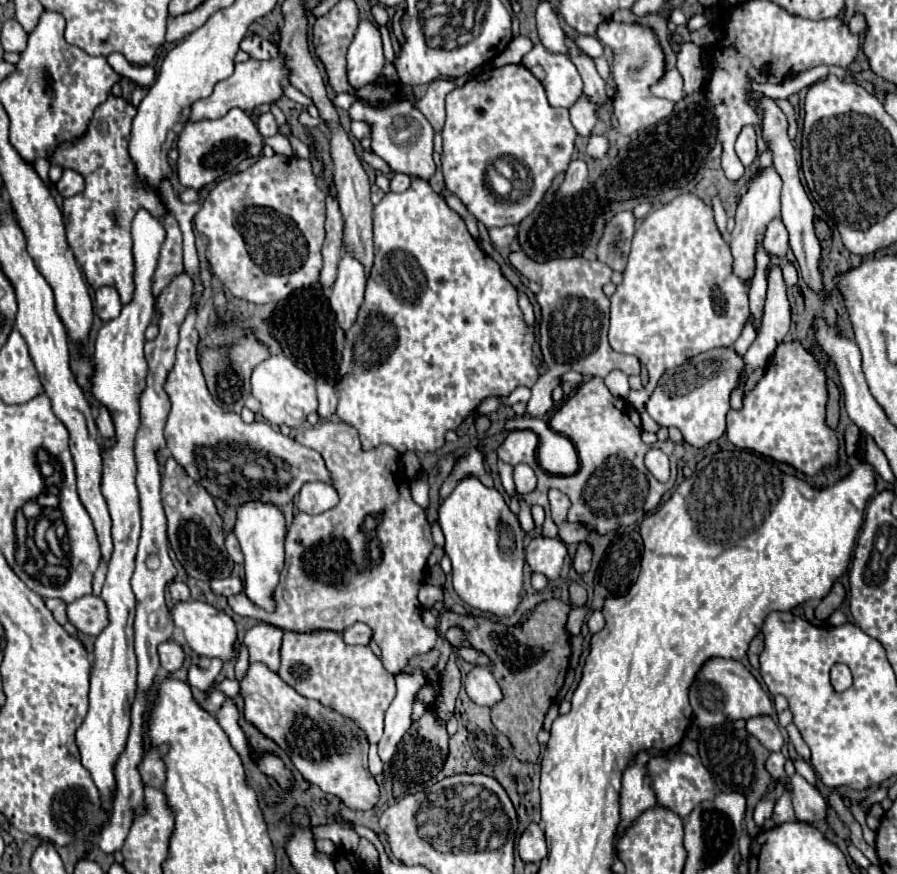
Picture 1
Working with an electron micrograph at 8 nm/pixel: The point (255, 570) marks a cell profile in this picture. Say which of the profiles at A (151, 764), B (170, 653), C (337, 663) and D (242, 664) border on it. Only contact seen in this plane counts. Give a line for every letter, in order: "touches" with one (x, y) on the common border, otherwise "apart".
A: apart
B: apart
C: apart
D: apart

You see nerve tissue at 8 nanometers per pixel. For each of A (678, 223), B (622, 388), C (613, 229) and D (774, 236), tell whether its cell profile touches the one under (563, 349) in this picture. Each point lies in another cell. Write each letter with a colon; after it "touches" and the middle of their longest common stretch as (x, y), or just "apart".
A: touches (609, 341)
B: touches (614, 370)
C: touches (606, 264)
D: apart

